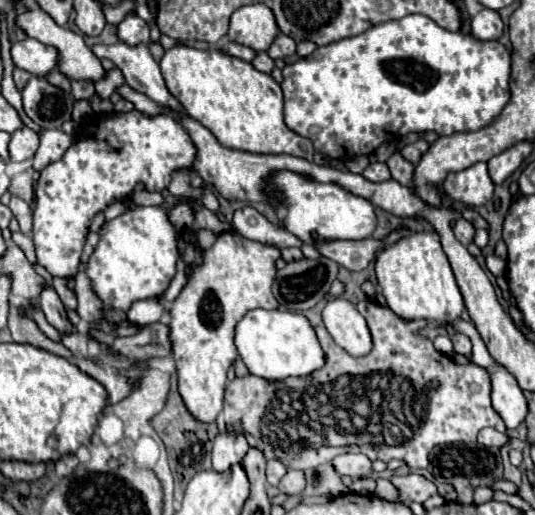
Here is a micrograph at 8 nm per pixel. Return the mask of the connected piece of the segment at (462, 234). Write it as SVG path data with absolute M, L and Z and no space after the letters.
M457 219L455 225L453 225L453 233L455 233L455 237L457 237L463 245L469 245L469 243L473 241L475 227L473 227L469 221L465 221L465 219Z

